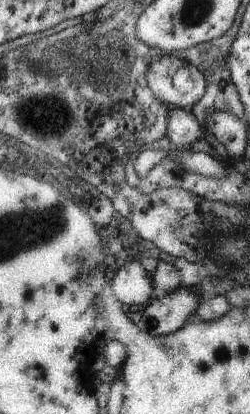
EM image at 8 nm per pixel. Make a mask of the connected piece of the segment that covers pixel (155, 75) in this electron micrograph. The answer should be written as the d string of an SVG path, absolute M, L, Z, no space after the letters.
M169 55L153 59L145 77L155 97L169 108L191 109L206 87L202 73L195 66Z

